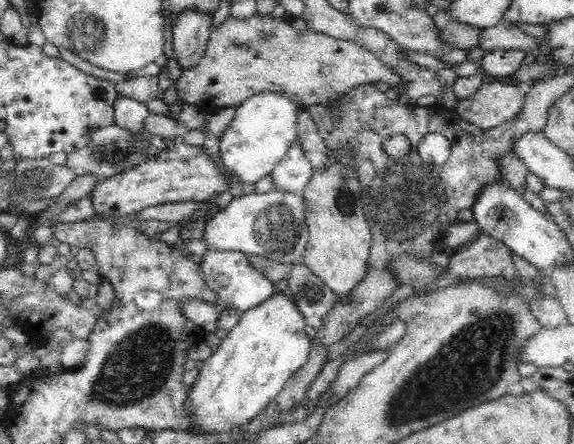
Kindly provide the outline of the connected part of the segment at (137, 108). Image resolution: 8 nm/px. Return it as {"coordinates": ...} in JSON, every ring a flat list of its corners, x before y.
{"coordinates":[[119,95,114,104,114,124,133,133,133,137,144,132,144,120,151,112,144,102]]}

